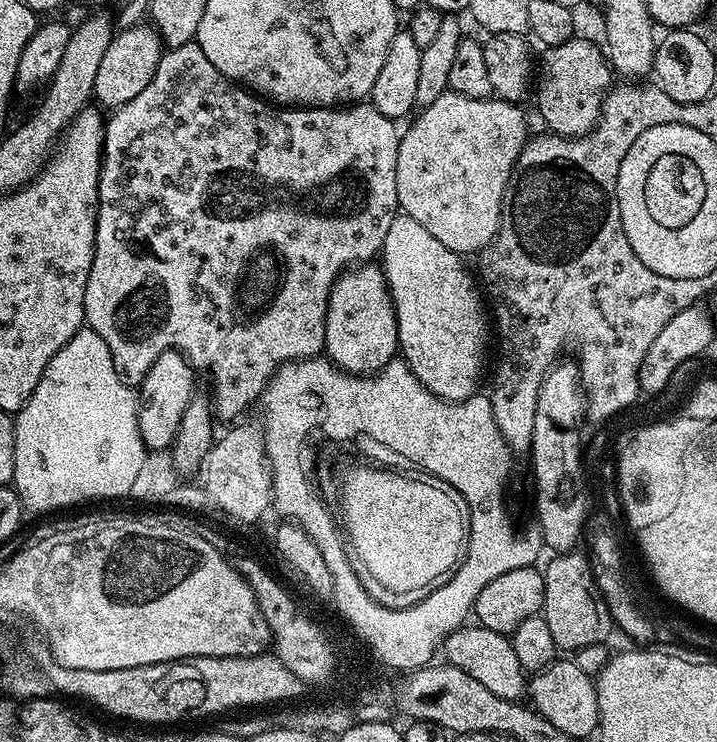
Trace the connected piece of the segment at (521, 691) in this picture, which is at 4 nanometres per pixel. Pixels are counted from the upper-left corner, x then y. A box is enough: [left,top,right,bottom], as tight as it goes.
[442,626,526,701]

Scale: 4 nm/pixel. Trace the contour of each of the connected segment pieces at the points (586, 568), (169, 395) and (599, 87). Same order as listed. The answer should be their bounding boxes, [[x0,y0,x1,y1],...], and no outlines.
[[542,550,614,654],[137,351,197,452],[534,36,614,139]]

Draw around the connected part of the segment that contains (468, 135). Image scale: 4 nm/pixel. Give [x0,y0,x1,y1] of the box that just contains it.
[396,90,530,254]

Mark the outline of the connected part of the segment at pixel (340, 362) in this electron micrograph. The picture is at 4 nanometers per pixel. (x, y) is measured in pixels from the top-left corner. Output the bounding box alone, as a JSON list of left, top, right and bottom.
[324,262,399,376]

